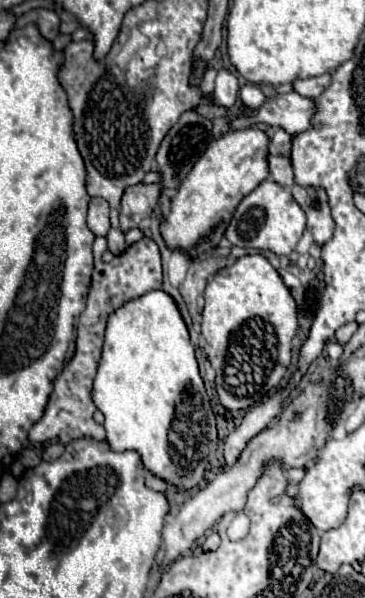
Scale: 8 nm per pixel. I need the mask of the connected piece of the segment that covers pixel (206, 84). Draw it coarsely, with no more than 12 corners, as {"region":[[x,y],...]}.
{"region":[[208,68],[200,88],[203,94],[211,94],[215,86],[217,70]]}

